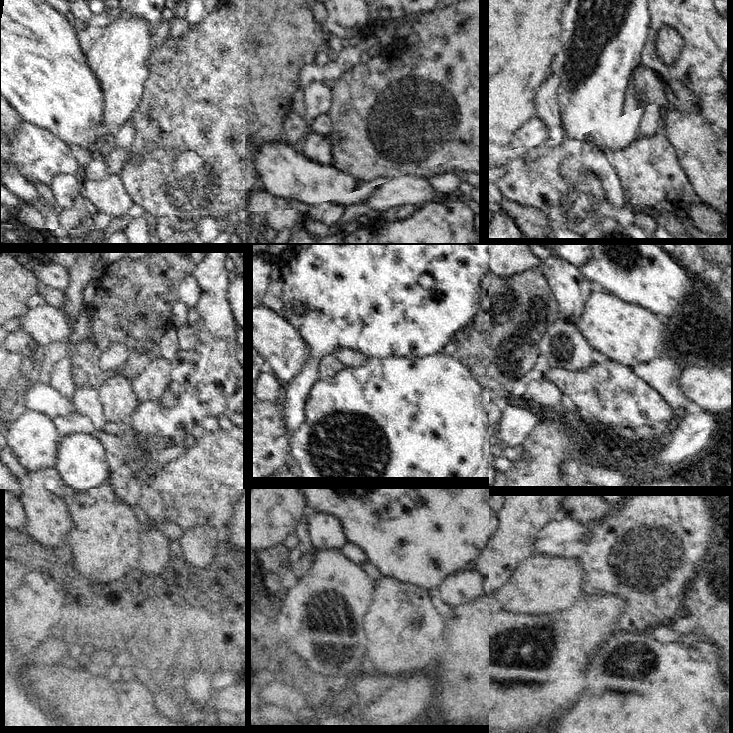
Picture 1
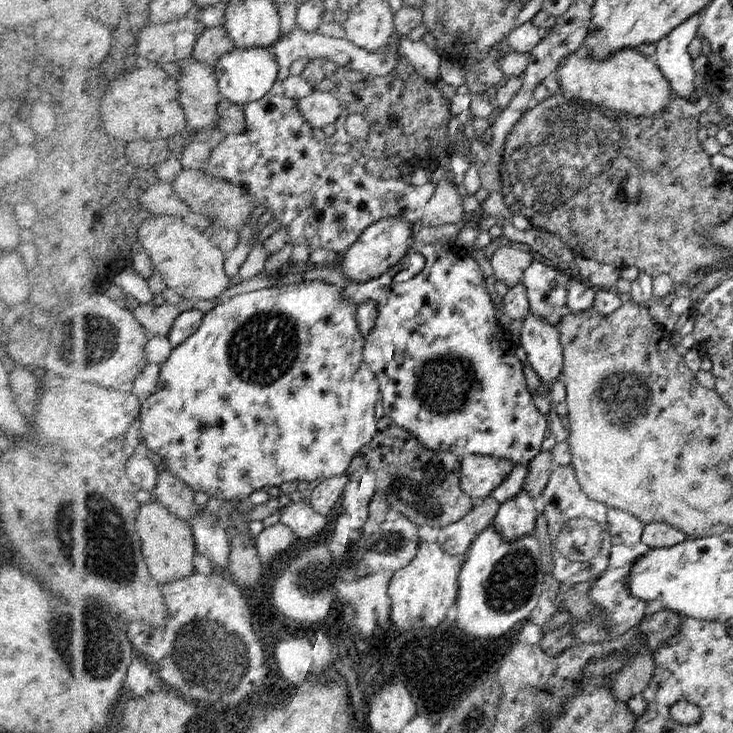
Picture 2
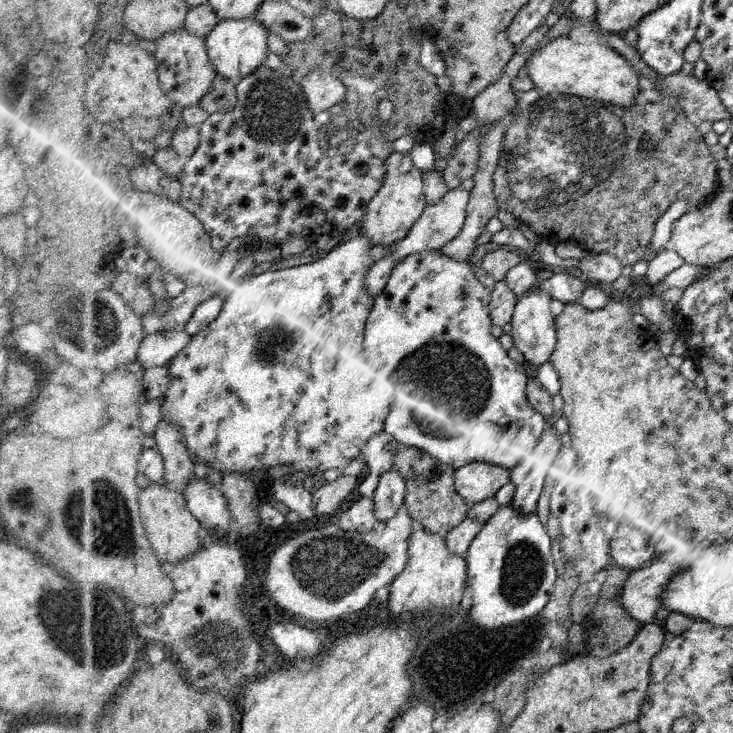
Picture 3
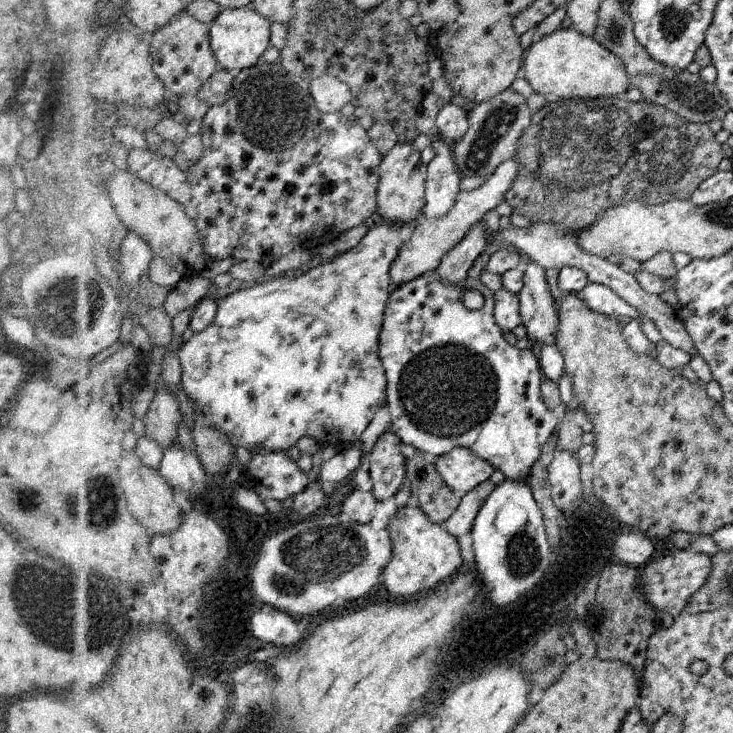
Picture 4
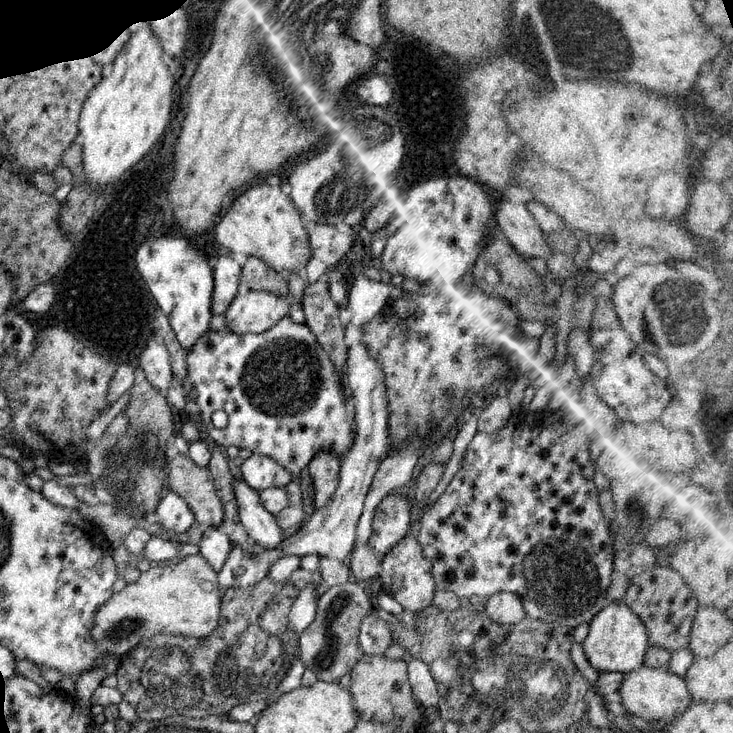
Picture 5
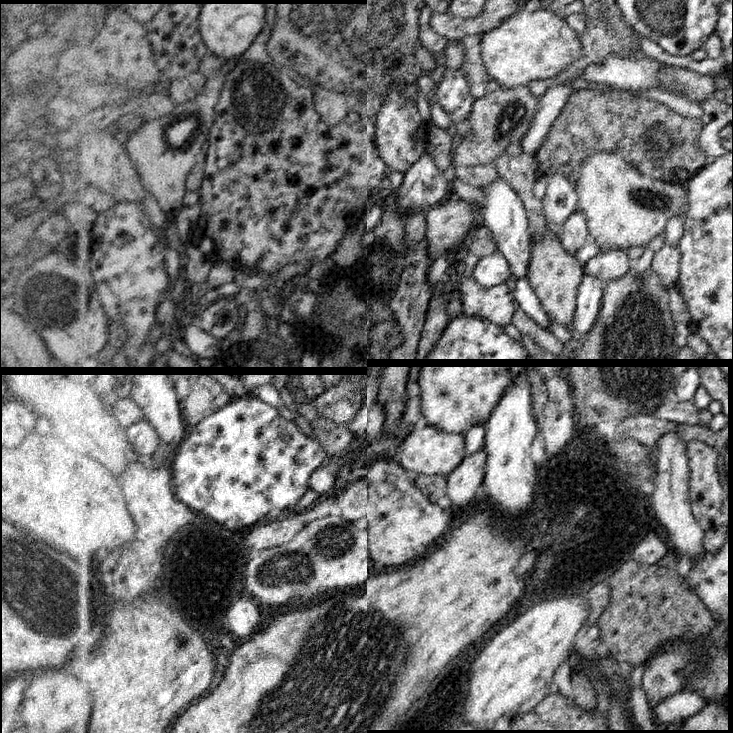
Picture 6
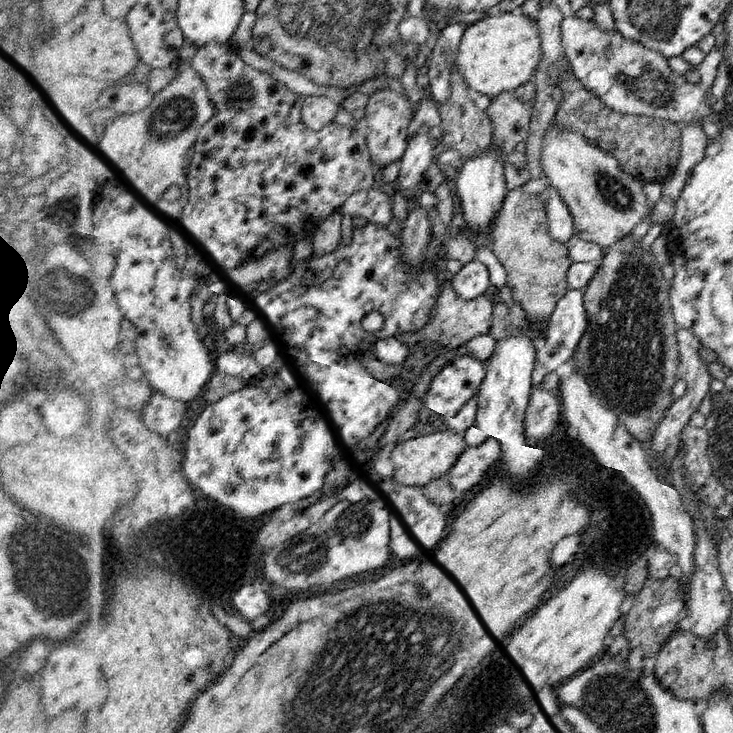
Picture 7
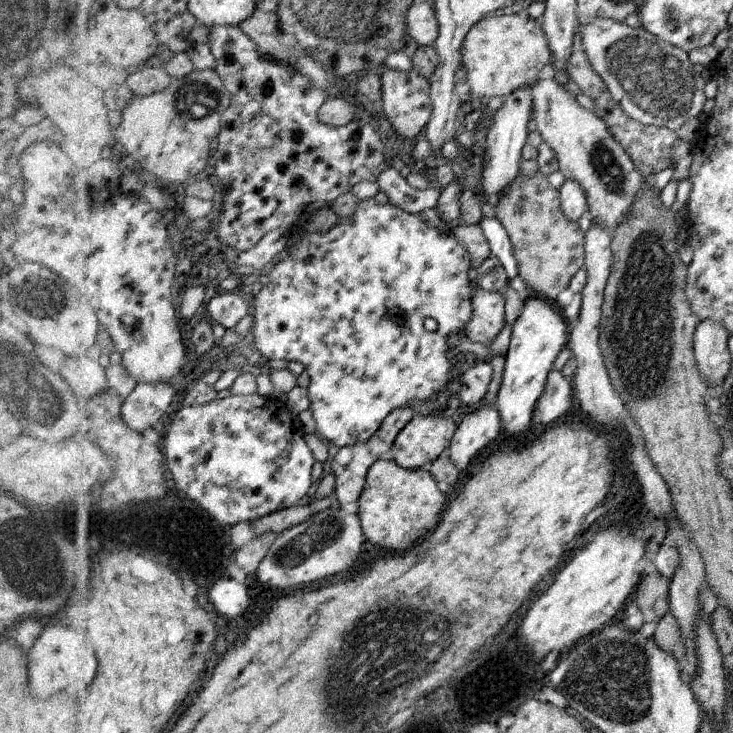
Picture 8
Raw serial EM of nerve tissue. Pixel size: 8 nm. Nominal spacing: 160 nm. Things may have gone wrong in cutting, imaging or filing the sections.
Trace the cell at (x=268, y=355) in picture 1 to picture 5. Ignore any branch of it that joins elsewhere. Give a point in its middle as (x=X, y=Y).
(x=402, y=572)

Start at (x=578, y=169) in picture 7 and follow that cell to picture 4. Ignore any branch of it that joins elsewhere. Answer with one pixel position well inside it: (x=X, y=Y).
(x=631, y=229)

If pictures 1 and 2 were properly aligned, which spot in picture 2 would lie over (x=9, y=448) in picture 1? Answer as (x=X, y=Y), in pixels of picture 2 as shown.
(x=254, y=17)

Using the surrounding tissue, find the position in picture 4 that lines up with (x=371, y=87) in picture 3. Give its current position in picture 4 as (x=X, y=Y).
(x=377, y=91)

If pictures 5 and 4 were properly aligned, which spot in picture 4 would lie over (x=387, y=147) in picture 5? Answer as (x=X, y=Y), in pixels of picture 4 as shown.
(x=266, y=559)

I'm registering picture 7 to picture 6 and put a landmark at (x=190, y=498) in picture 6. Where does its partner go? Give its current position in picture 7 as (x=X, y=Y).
(x=206, y=487)

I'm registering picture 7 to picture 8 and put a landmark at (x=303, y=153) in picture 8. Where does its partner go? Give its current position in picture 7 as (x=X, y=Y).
(x=283, y=158)

